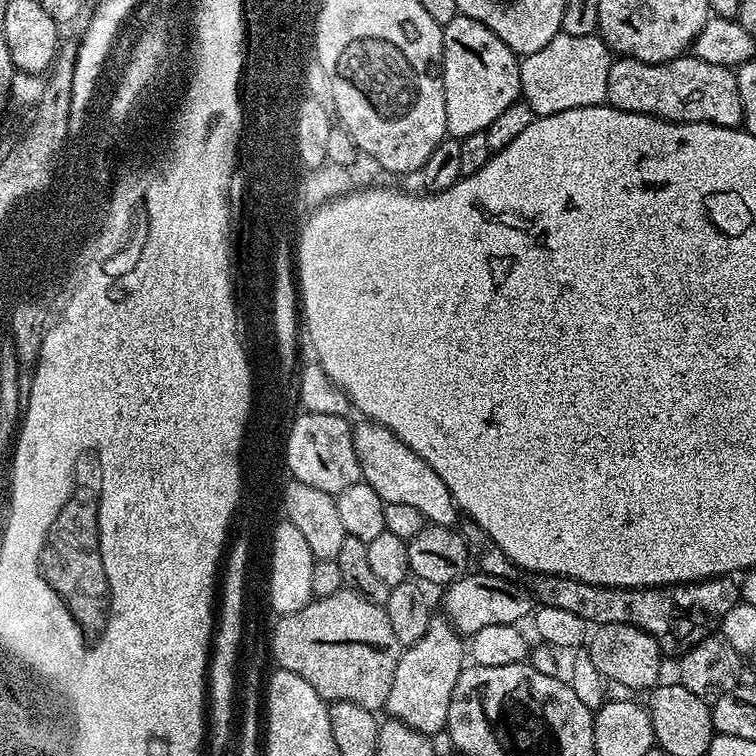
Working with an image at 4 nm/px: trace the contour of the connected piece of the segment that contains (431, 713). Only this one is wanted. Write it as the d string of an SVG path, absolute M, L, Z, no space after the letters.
M434 618L430 622L430 626L426 630L426 634L422 634L422 638L418 638L416 644L407 645L401 651L400 661L398 662L398 670L394 670L394 682L390 685L390 698L386 698L384 703L384 708L386 709L387 715L393 720L402 722L406 726L410 726L414 730L418 730L422 735L431 738L432 736L438 734L440 731L447 729L448 727L448 715L450 714L450 694L454 694L454 682L458 682L461 672L464 671L466 667L466 644L462 639L461 633L457 632L451 624L448 623L447 619L444 618Z

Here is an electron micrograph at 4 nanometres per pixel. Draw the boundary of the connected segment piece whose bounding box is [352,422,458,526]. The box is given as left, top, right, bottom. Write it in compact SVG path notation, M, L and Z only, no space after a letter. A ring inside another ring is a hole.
M360 422L352 430L354 438L354 450L358 454L360 463L360 475L384 500L390 502L402 502L409 506L415 506L422 510L425 521L429 524L455 525L458 517L458 509L453 500L446 482L406 442L399 440L389 428L383 428L381 424Z

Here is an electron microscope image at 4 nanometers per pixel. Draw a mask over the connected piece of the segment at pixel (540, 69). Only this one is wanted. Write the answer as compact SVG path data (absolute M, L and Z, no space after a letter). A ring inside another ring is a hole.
M556 35L542 48L521 59L520 89L533 115L550 116L564 110L603 103L612 53L597 35Z

